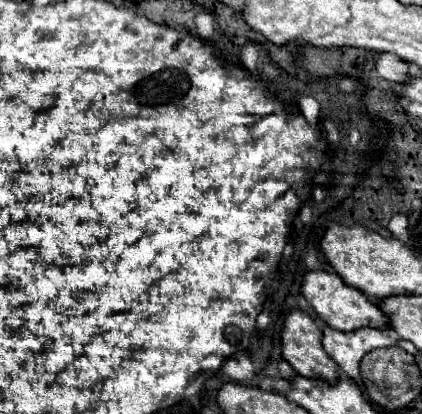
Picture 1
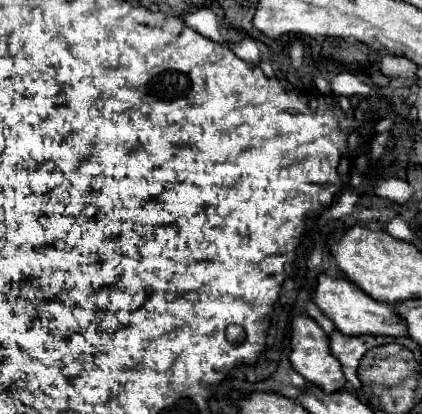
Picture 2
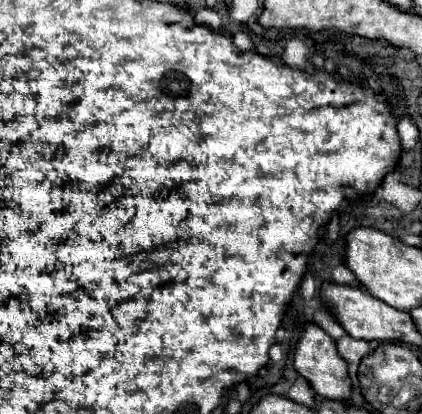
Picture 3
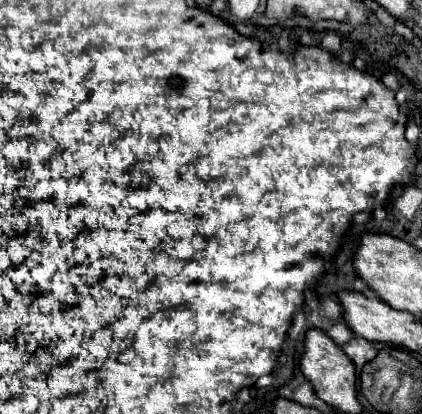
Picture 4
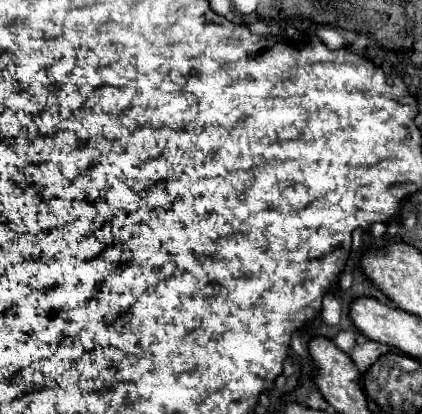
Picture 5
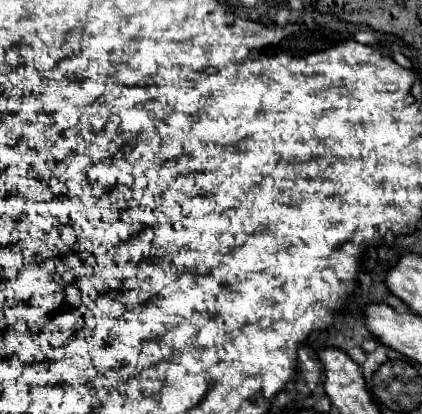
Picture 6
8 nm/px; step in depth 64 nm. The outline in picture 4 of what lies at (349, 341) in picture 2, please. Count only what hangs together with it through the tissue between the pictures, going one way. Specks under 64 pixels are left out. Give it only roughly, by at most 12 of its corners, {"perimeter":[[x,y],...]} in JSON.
{"perimeter":[[354,338],[342,350],[354,362],[359,379],[380,342]]}

